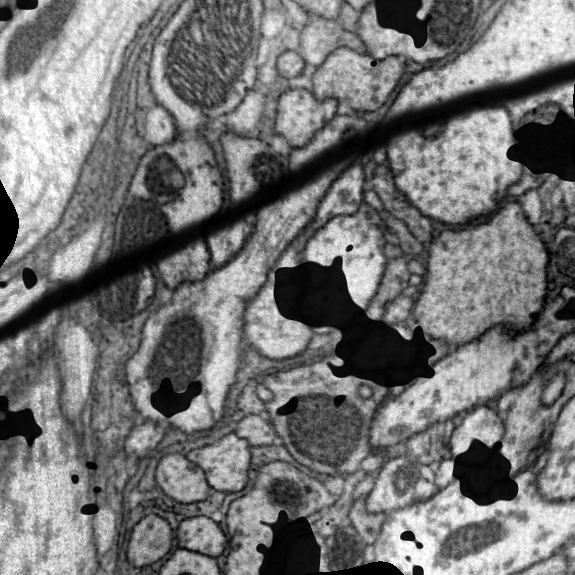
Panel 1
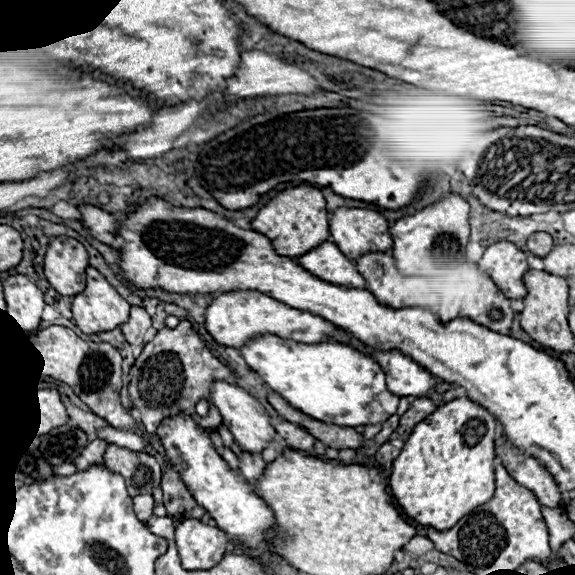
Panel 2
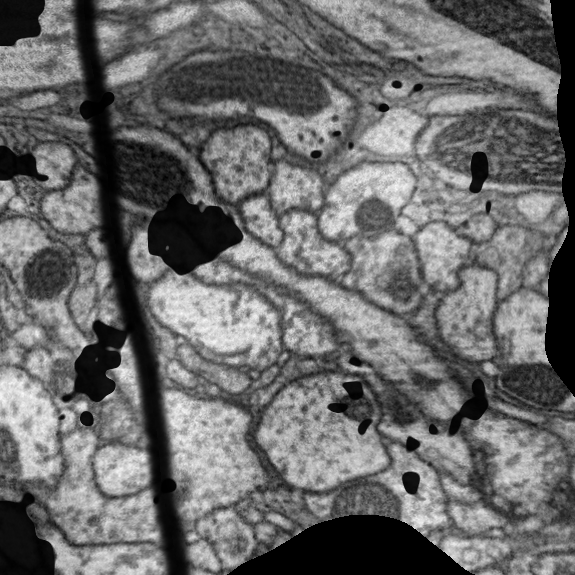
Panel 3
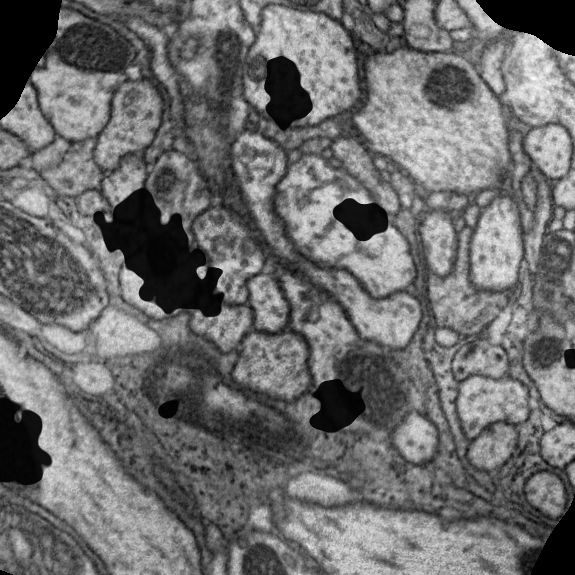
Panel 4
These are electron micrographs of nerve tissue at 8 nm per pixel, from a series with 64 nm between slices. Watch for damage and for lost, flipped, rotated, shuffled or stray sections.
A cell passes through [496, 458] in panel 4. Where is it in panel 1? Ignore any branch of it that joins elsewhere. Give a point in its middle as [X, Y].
[178, 477]

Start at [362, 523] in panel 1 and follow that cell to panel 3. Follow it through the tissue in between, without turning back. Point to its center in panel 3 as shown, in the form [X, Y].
[15, 355]

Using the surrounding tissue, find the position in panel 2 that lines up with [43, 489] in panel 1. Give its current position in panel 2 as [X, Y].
[29, 126]

